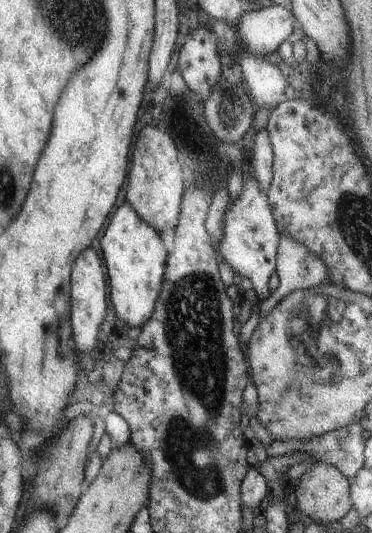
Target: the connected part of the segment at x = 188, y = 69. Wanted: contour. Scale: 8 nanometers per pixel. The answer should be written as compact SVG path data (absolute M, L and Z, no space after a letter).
M204 24L191 30L178 52L176 65L188 91L196 93L203 103L221 77L220 55L211 36Z

